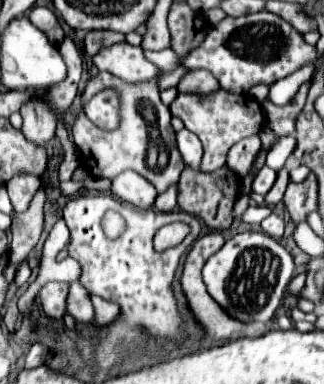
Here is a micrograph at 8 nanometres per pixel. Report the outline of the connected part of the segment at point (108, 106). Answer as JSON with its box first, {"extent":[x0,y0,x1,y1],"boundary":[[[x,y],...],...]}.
{"extent":[84,89,120,131],"boundary":[[[106,89],[106,91],[94,95],[84,105],[84,113],[100,129],[106,129],[106,131],[116,129],[118,121],[120,121],[118,119],[118,93],[112,91],[112,89]]]}

